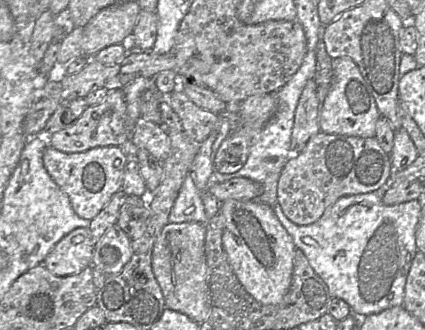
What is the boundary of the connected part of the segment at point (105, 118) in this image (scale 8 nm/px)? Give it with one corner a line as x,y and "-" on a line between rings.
122,89
109,90
105,100
99,105
89,106
72,124
51,133
49,145
64,153
84,152
96,147
122,146
131,141
130,121
126,113
126,103

